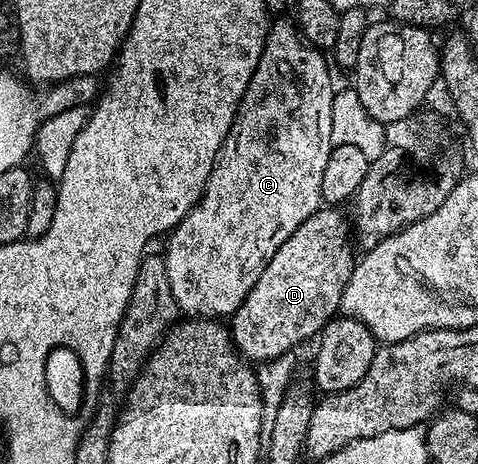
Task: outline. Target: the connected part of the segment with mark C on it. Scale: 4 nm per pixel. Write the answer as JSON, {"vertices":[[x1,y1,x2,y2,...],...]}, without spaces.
{"vertices":[[290,18,279,19,270,24,265,49,259,58,257,69,245,89,245,97,239,102,239,108,235,114,233,125,225,137,225,141,219,150,219,157,213,165,213,173,207,182,205,193,199,199,199,204,187,214,174,231,166,236,167,251,163,255,165,269,169,273,169,289,173,289,176,308,187,317,230,317,235,314,235,310,245,301,249,289,257,285,257,277,261,277,261,269,269,265,269,259,289,237,293,237,293,229,301,225,314,211,320,210,323,198,321,197,321,173,325,173,325,164,329,161,329,153,333,146,331,142,331,130,333,129,333,101,335,100,336,88,331,87,331,71,327,68,329,59,318,47,312,47,303,38,298,26]]}

